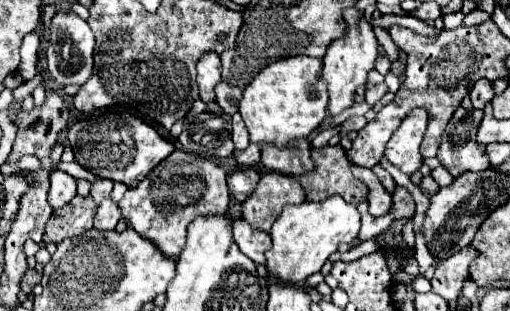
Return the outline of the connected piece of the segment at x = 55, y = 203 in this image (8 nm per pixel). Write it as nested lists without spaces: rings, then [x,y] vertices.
[[[54,169],[50,173],[50,189],[48,189],[48,201],[54,209],[60,209],[68,205],[76,197],[76,179],[70,177],[64,171]]]

